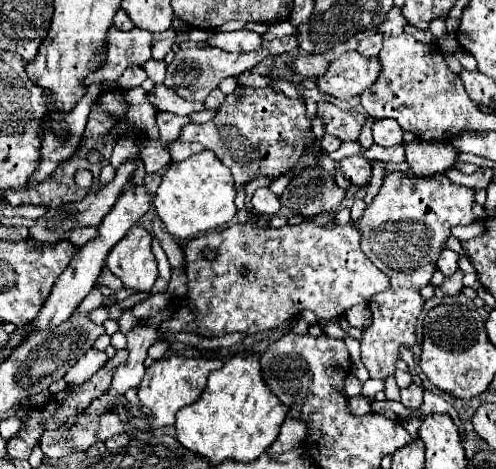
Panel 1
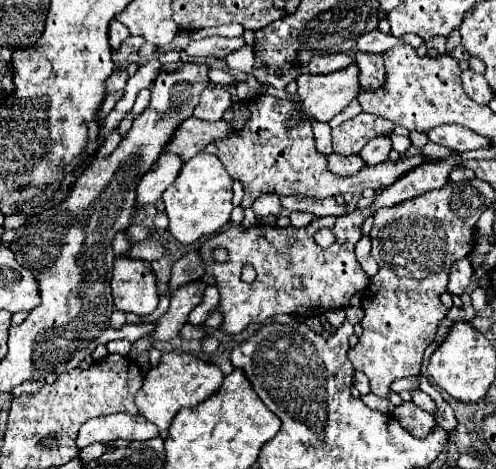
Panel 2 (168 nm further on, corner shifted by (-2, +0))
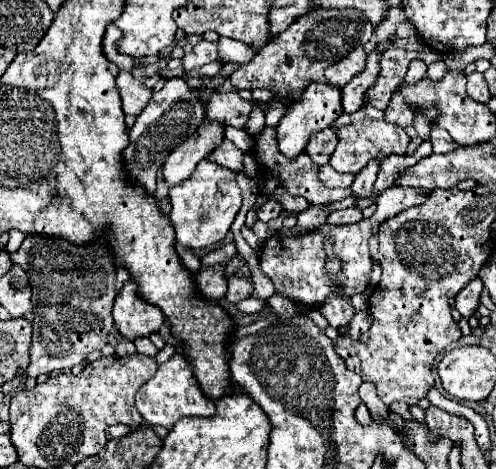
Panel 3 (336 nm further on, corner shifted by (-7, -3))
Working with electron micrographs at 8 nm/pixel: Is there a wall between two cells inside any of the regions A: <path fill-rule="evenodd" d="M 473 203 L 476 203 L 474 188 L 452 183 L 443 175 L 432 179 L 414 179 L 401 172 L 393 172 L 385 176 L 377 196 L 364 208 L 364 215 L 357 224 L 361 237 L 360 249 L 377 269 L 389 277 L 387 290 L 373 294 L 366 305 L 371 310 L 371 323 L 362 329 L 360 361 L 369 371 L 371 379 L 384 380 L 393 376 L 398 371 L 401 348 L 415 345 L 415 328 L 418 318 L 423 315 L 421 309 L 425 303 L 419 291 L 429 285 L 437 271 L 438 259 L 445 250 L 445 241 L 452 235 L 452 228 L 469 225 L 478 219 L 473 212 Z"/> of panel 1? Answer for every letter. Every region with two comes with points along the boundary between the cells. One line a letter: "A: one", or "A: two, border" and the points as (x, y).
A: one

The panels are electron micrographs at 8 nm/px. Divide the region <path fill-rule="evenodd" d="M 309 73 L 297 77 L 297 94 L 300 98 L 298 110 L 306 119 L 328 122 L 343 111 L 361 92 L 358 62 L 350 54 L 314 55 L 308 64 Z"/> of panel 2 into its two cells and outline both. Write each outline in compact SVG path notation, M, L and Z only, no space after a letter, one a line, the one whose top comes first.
M326 54L314 55L309 60L309 73L312 74L331 74L339 69L344 69L354 62L354 58L350 54Z
M353 62L348 67L331 74L306 73L297 77L296 81L299 87L296 93L301 100L298 104L298 110L308 120L330 121L337 113L348 107L351 101L355 100L361 92L358 62Z

